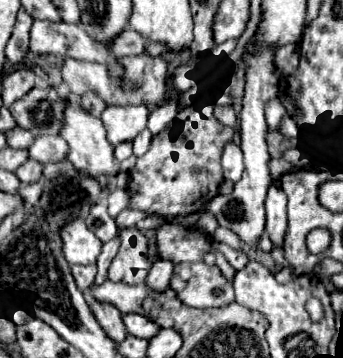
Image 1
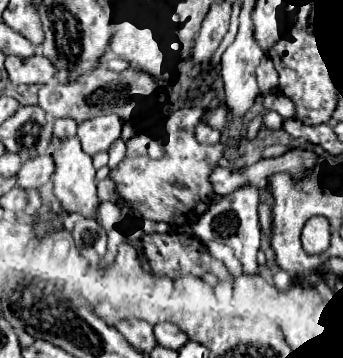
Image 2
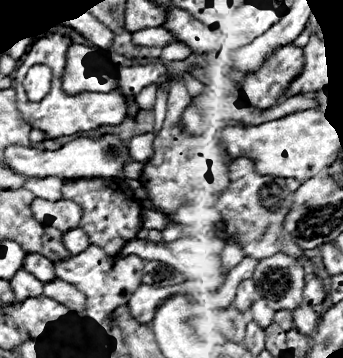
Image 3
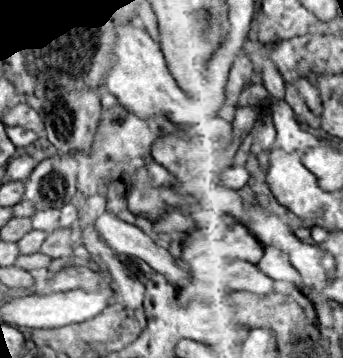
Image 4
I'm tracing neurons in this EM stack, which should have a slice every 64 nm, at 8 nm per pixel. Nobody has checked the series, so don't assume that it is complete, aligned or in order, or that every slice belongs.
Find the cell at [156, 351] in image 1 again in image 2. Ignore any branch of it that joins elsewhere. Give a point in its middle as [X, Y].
[192, 356]

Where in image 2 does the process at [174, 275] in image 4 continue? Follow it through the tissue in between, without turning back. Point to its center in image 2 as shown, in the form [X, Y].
[75, 181]

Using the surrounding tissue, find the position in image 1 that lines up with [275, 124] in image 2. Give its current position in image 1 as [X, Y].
[289, 130]

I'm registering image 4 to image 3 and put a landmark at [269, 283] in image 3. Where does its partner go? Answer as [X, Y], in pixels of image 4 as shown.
[54, 194]

